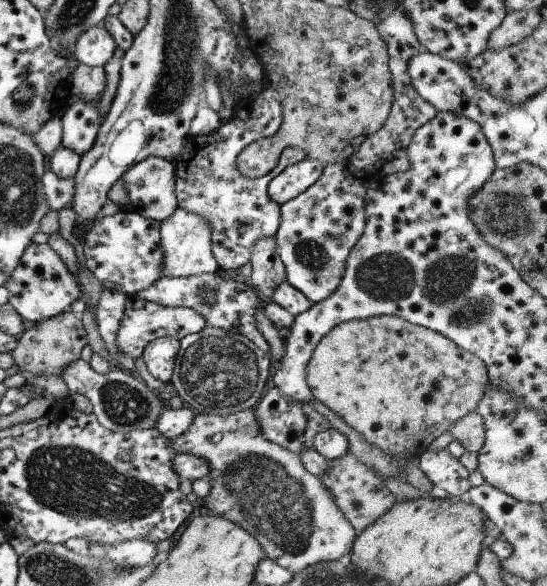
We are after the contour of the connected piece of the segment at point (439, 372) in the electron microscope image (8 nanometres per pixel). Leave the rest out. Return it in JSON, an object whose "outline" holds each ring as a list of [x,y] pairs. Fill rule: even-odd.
{"outline":[[[386,315],[365,318],[364,320],[349,320],[331,328],[330,332],[327,332],[317,342],[314,350],[312,350],[310,360],[306,362],[306,368],[304,368],[304,370],[306,370],[306,384],[308,388],[310,388],[310,392],[316,401],[324,404],[324,406],[332,410],[334,414],[340,416],[342,421],[354,431],[358,432],[358,434],[361,434],[370,446],[374,446],[374,448],[378,448],[378,450],[382,450],[382,452],[392,456],[404,454],[404,456],[408,458],[404,469],[410,469],[411,472],[400,477],[400,479],[402,482],[406,482],[406,484],[409,484],[412,488],[416,488],[416,490],[419,491],[429,490],[430,482],[426,476],[423,475],[422,470],[418,468],[418,463],[411,463],[411,461],[416,461],[416,457],[428,449],[430,442],[445,432],[451,424],[454,424],[454,422],[475,410],[478,401],[484,394],[484,387],[488,381],[486,366],[484,366],[482,360],[478,360],[478,358],[470,354],[470,352],[466,352],[464,349],[456,346],[451,340],[442,336],[442,334],[438,334],[438,332],[434,332],[429,328],[410,324],[400,317]]]}

